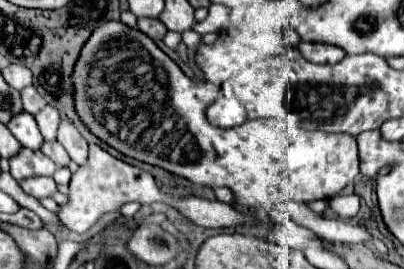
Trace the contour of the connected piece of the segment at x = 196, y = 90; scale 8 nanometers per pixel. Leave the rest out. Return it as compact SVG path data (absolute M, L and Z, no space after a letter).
M104 21L92 31L92 37L88 37L80 57L76 59L72 85L76 89L76 113L80 113L84 125L100 141L126 157L162 167L196 185L212 189L228 187L236 195L236 203L246 207L262 207L266 203L280 201L310 203L316 199L330 199L360 173L356 137L348 137L346 133L306 131L300 127L288 127L280 119L252 119L230 131L214 129L206 119L206 109L216 99L218 87L212 83L194 83L148 35L138 29L130 29L122 21Z

